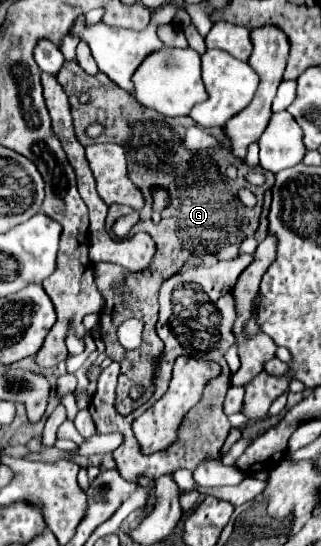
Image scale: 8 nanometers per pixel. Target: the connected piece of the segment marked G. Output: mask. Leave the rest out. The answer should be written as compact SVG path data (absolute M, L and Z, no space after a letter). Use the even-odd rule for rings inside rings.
M66 60L64 68L56 74L58 82L62 84L64 92L68 94L70 100L70 110L72 110L72 120L74 120L74 130L82 146L88 146L90 140L84 136L86 122L102 122L106 126L104 132L104 142L114 142L120 146L126 146L128 154L128 178L144 192L148 210L142 210L140 214L140 230L150 234L152 240L156 242L156 254L152 264L139 272L129 271L121 266L110 263L98 263L94 265L95 282L106 306L100 314L100 330L102 330L102 340L106 344L106 354L122 366L118 386L116 386L116 410L118 414L126 416L134 408L142 406L150 398L150 384L152 384L152 372L154 372L154 360L162 352L162 340L156 334L156 320L158 320L158 288L162 286L164 280L168 280L172 274L180 270L184 262L188 264L200 264L202 254L212 254L214 248L226 246L226 244L240 244L246 236L252 236L258 228L258 216L262 208L262 192L272 186L270 173L260 165L255 170L263 174L267 180L264 186L252 186L245 175L248 167L243 160L232 158L229 151L229 141L225 134L224 127L212 128L211 135L221 139L223 146L220 148L210 148L206 152L188 152L182 148L182 138L188 126L194 122L190 118L168 118L162 116L160 112L154 112L146 106L142 106L134 96L128 92L122 92L116 84L110 84L106 76L96 74L88 76L82 72L82 68L76 64L76 60ZM86 90L92 96L90 106L78 104L78 94ZM144 150L148 160L152 160L150 166L138 164L136 162L136 152ZM235 165L238 169L238 180L230 180L226 176L226 168ZM152 188L164 188L168 192L168 206L162 210L162 220L160 224L152 224ZM238 188L248 188L256 194L258 202L256 206L248 208L240 202L238 198ZM116 282L122 282L122 288L116 288ZM138 318L144 322L144 340L142 346L136 350L126 350L118 338L116 330L124 320ZM132 386L144 386L144 396L138 400L130 398L130 388Z

